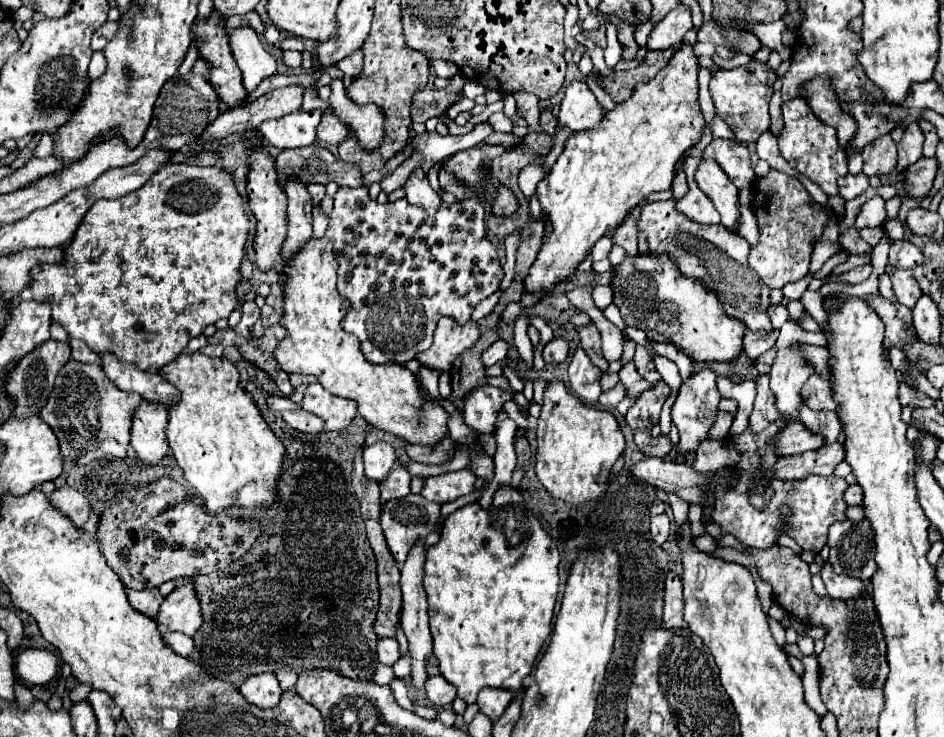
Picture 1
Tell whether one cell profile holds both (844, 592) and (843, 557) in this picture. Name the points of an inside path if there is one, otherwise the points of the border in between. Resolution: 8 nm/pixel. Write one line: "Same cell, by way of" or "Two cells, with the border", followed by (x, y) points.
Two cells, with the border (827, 562), (830, 562), (832, 569), (834, 569), (834, 571), (838, 575), (849, 575), (850, 577), (861, 579), (863, 582), (868, 584)

